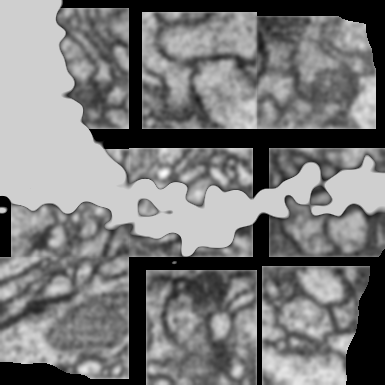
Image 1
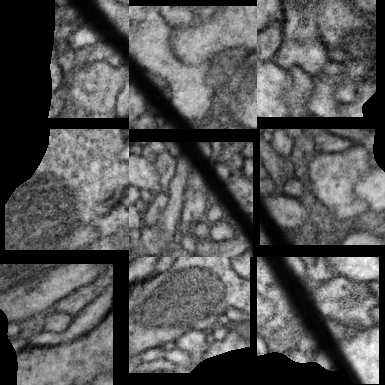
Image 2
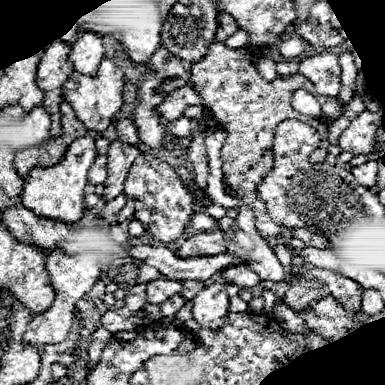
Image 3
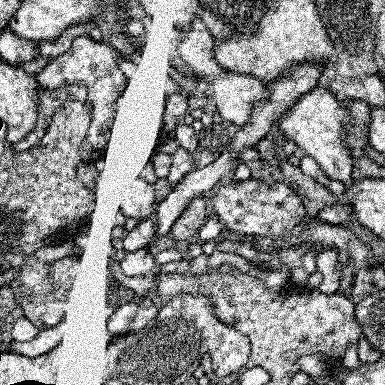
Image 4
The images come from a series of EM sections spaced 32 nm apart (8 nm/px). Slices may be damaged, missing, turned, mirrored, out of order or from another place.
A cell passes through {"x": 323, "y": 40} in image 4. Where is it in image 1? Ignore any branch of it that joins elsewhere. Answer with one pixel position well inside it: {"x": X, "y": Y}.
{"x": 242, "y": 24}

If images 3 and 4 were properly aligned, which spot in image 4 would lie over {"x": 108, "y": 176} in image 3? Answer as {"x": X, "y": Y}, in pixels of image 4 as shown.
{"x": 302, "y": 174}

